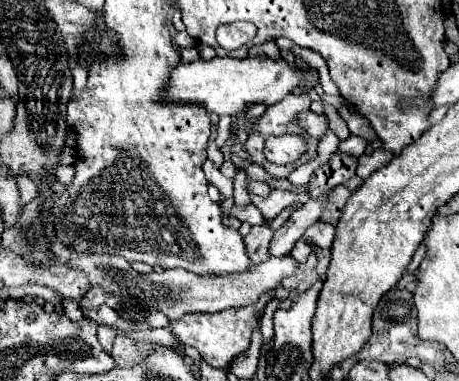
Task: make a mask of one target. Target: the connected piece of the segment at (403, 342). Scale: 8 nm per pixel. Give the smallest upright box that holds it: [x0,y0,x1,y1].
[357,289,417,363]

